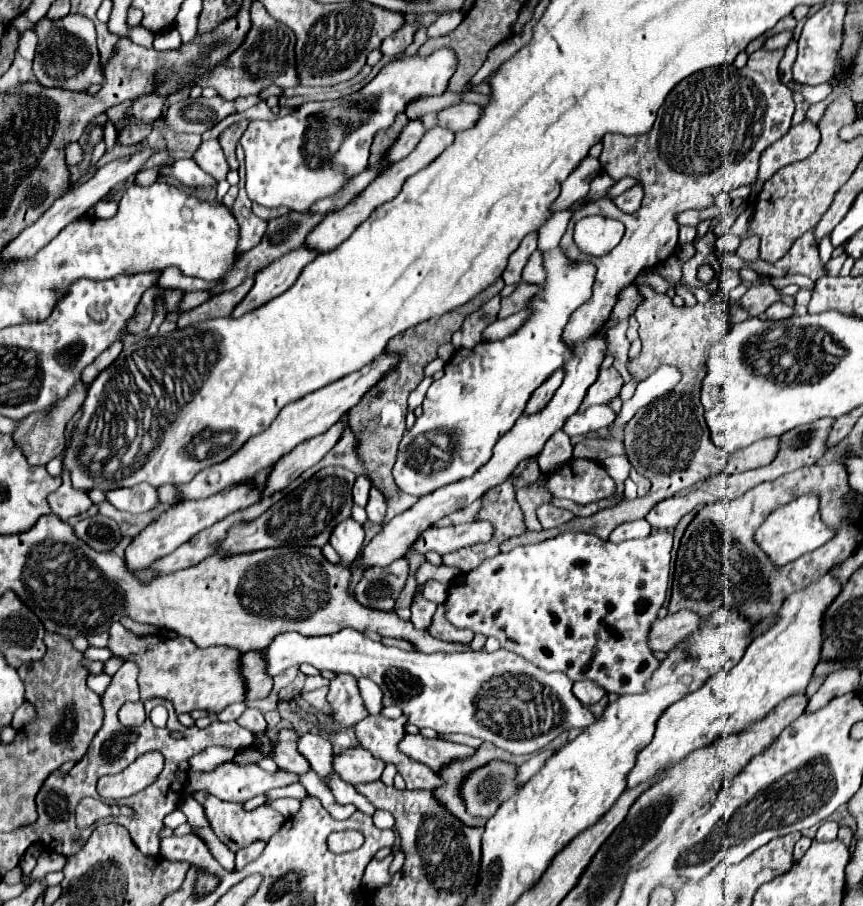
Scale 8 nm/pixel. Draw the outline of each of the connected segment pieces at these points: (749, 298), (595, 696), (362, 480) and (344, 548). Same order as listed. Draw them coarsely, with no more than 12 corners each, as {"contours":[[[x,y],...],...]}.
{"contours":[[[753,284],[737,302],[749,316],[761,316],[779,300],[779,290]],[[593,680],[573,684],[573,694],[581,704],[597,704],[605,690]],[[359,476],[353,486],[353,502],[367,504],[371,482]],[[347,518],[333,528],[329,544],[351,566],[363,546],[363,526]]]}

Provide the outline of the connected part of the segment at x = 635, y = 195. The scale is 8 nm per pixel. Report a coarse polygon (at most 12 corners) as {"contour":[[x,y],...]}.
{"contour":[[633,186],[613,198],[623,212],[635,212],[643,200],[643,188]]}

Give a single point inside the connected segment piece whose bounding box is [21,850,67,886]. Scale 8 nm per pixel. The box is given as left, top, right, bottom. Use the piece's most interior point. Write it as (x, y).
(49, 861)

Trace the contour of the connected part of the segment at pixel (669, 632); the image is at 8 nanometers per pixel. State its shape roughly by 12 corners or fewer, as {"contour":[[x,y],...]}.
{"contour":[[679,610],[651,624],[647,644],[669,652],[695,632],[701,618]]}

